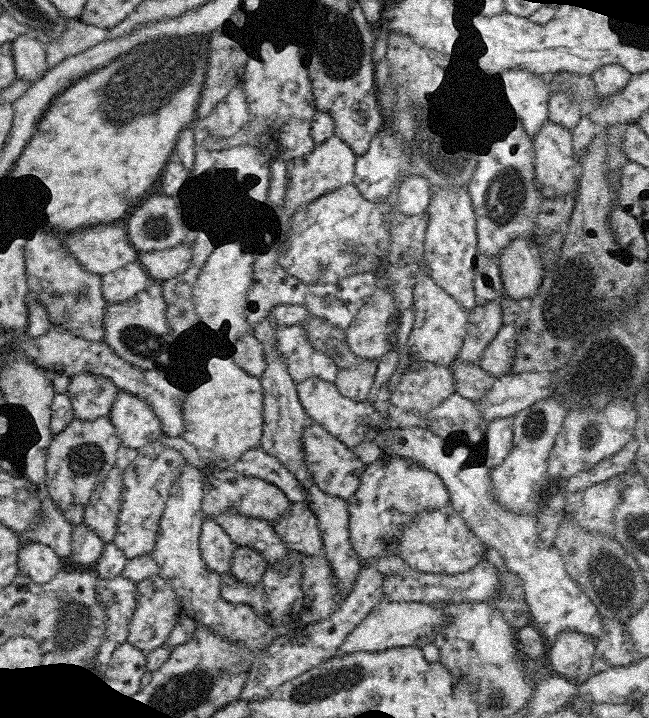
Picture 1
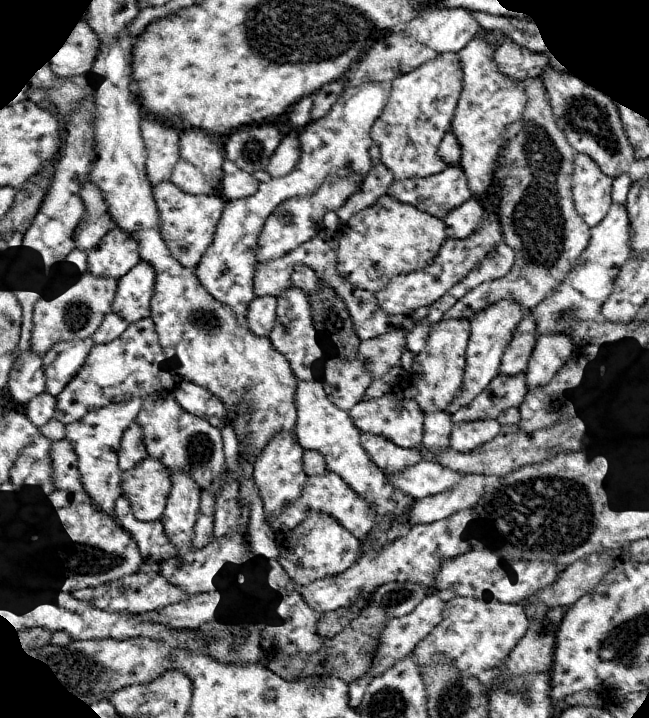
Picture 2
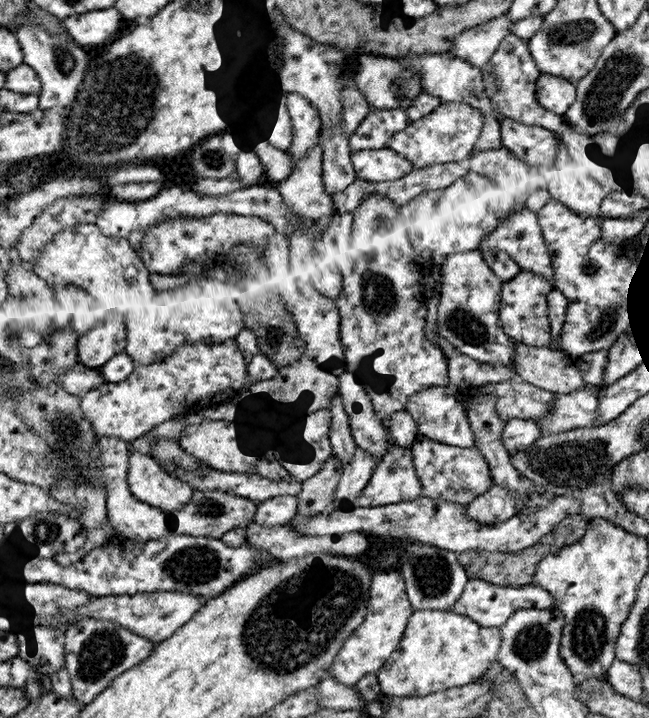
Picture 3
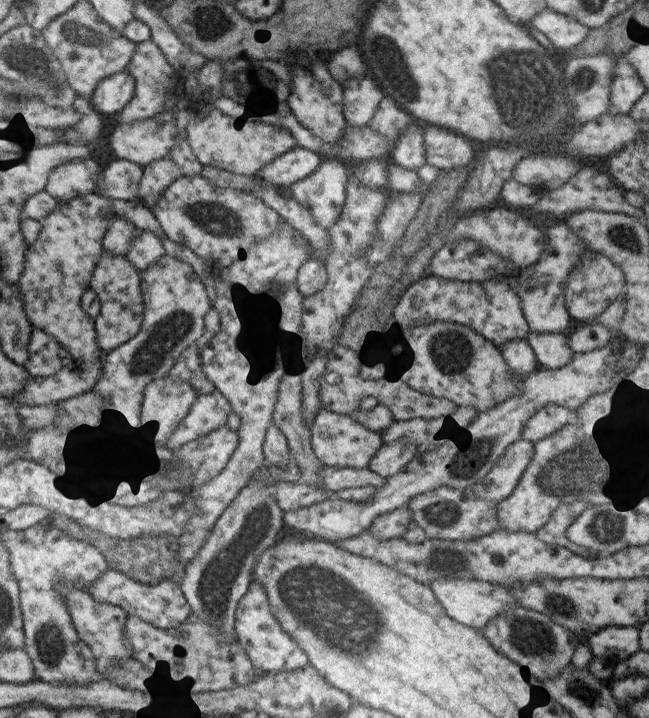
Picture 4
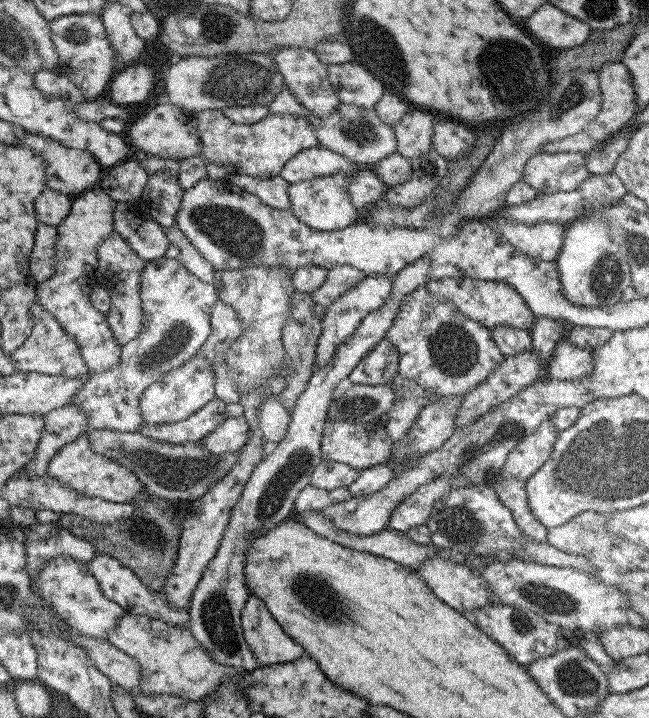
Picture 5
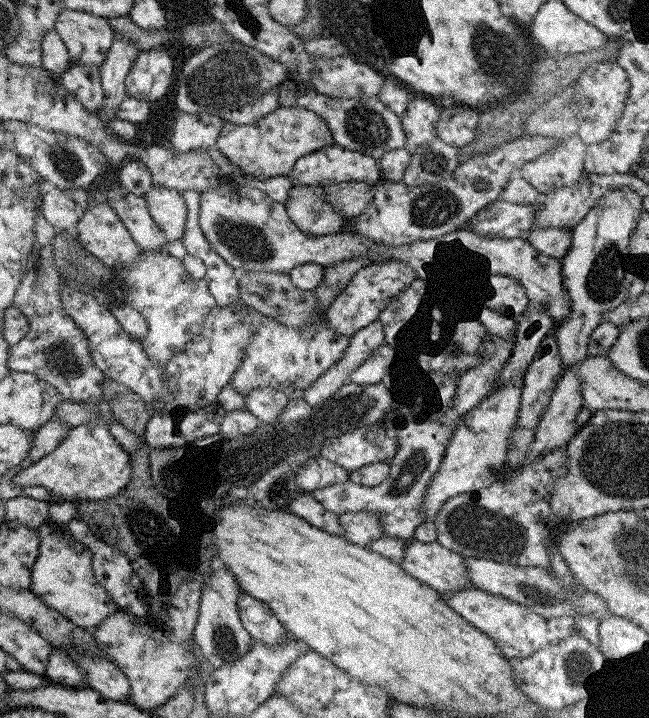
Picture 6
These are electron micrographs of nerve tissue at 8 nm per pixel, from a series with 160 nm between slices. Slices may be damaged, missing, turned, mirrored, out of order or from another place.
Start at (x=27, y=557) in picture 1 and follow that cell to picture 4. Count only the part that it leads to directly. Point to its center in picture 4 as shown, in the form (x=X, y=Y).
(x=115, y=93)

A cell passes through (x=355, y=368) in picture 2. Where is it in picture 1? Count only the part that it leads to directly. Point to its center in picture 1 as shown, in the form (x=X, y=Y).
(x=356, y=383)

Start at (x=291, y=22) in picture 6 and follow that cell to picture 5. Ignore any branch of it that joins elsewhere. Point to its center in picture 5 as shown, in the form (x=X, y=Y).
(x=270, y=5)

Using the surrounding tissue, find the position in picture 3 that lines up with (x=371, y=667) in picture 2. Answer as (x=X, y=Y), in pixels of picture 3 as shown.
(x=518, y=598)

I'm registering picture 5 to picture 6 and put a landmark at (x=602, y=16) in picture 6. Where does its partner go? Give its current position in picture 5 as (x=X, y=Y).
(x=602, y=16)

